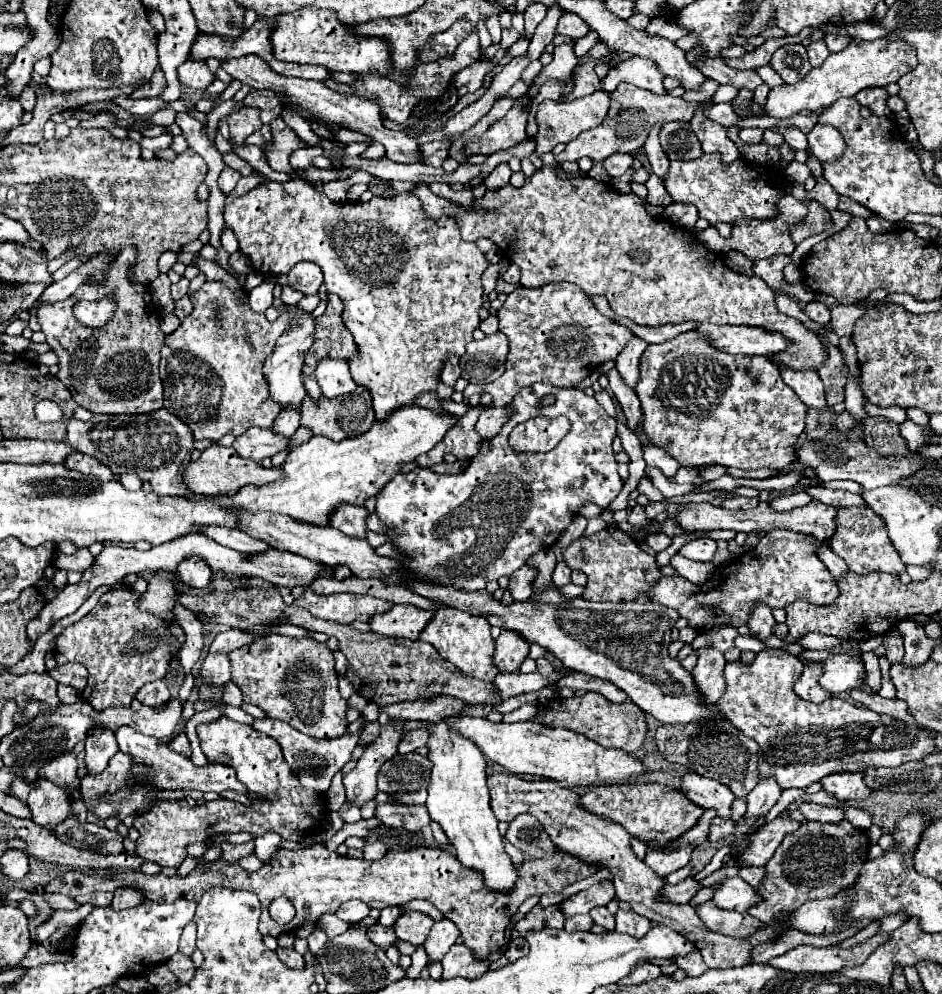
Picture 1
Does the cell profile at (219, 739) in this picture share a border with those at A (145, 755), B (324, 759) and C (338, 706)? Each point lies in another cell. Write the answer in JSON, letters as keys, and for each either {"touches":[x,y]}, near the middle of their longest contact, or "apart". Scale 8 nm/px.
{"A":{"touches":[235,773]},"B":{"touches":[286,761]},"C":"apart"}

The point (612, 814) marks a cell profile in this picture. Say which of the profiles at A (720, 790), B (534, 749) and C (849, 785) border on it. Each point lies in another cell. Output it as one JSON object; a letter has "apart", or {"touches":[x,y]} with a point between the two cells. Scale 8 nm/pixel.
{"A":{"touches":[691,799]},"B":{"touches":[624,781]},"C":"apart"}

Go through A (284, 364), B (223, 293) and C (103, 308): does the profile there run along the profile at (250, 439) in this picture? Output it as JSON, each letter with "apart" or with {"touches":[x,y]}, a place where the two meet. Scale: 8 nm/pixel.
{"A":"apart","B":{"touches":[252,427]},"C":"apart"}

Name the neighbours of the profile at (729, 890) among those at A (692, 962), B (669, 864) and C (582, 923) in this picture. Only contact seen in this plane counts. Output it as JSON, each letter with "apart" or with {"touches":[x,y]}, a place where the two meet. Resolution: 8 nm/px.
{"A":"apart","B":"apart","C":"apart"}

